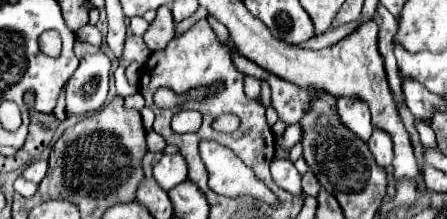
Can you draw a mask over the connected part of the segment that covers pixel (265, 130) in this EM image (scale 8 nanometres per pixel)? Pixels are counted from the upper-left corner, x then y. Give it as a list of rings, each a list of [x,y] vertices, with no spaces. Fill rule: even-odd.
[[[202,18],[198,20],[188,32],[184,32],[182,36],[178,38],[172,38],[168,42],[166,48],[158,50],[158,52],[152,52],[150,58],[146,60],[144,64],[144,70],[142,70],[142,76],[140,76],[140,94],[144,96],[146,100],[146,106],[148,108],[154,108],[154,114],[156,114],[156,120],[154,120],[154,132],[158,132],[166,144],[176,144],[180,154],[186,158],[186,164],[188,164],[188,178],[198,184],[200,188],[200,154],[196,150],[200,138],[208,138],[208,140],[216,140],[228,148],[232,148],[234,152],[238,152],[238,158],[244,160],[246,166],[250,166],[254,170],[256,176],[270,176],[270,160],[274,158],[274,144],[276,144],[276,138],[266,122],[266,108],[256,102],[256,100],[248,100],[244,96],[244,78],[246,74],[242,74],[234,62],[232,62],[232,54],[228,50],[226,44],[222,44],[214,30],[210,28],[210,24]],[[222,82],[224,88],[214,92],[214,94],[208,94],[206,98],[202,100],[188,100],[180,106],[172,106],[172,108],[158,108],[154,104],[154,92],[158,88],[170,88],[174,94],[186,94],[190,92],[192,88],[202,88],[204,86],[212,86],[212,84],[218,84]],[[182,108],[190,108],[190,110],[198,110],[198,112],[204,112],[204,122],[200,126],[198,132],[194,134],[176,134],[172,132],[170,128],[170,120],[172,116],[182,110]],[[222,112],[232,112],[240,118],[240,128],[232,134],[222,134],[222,132],[216,132],[212,130],[212,120],[222,114]]]

